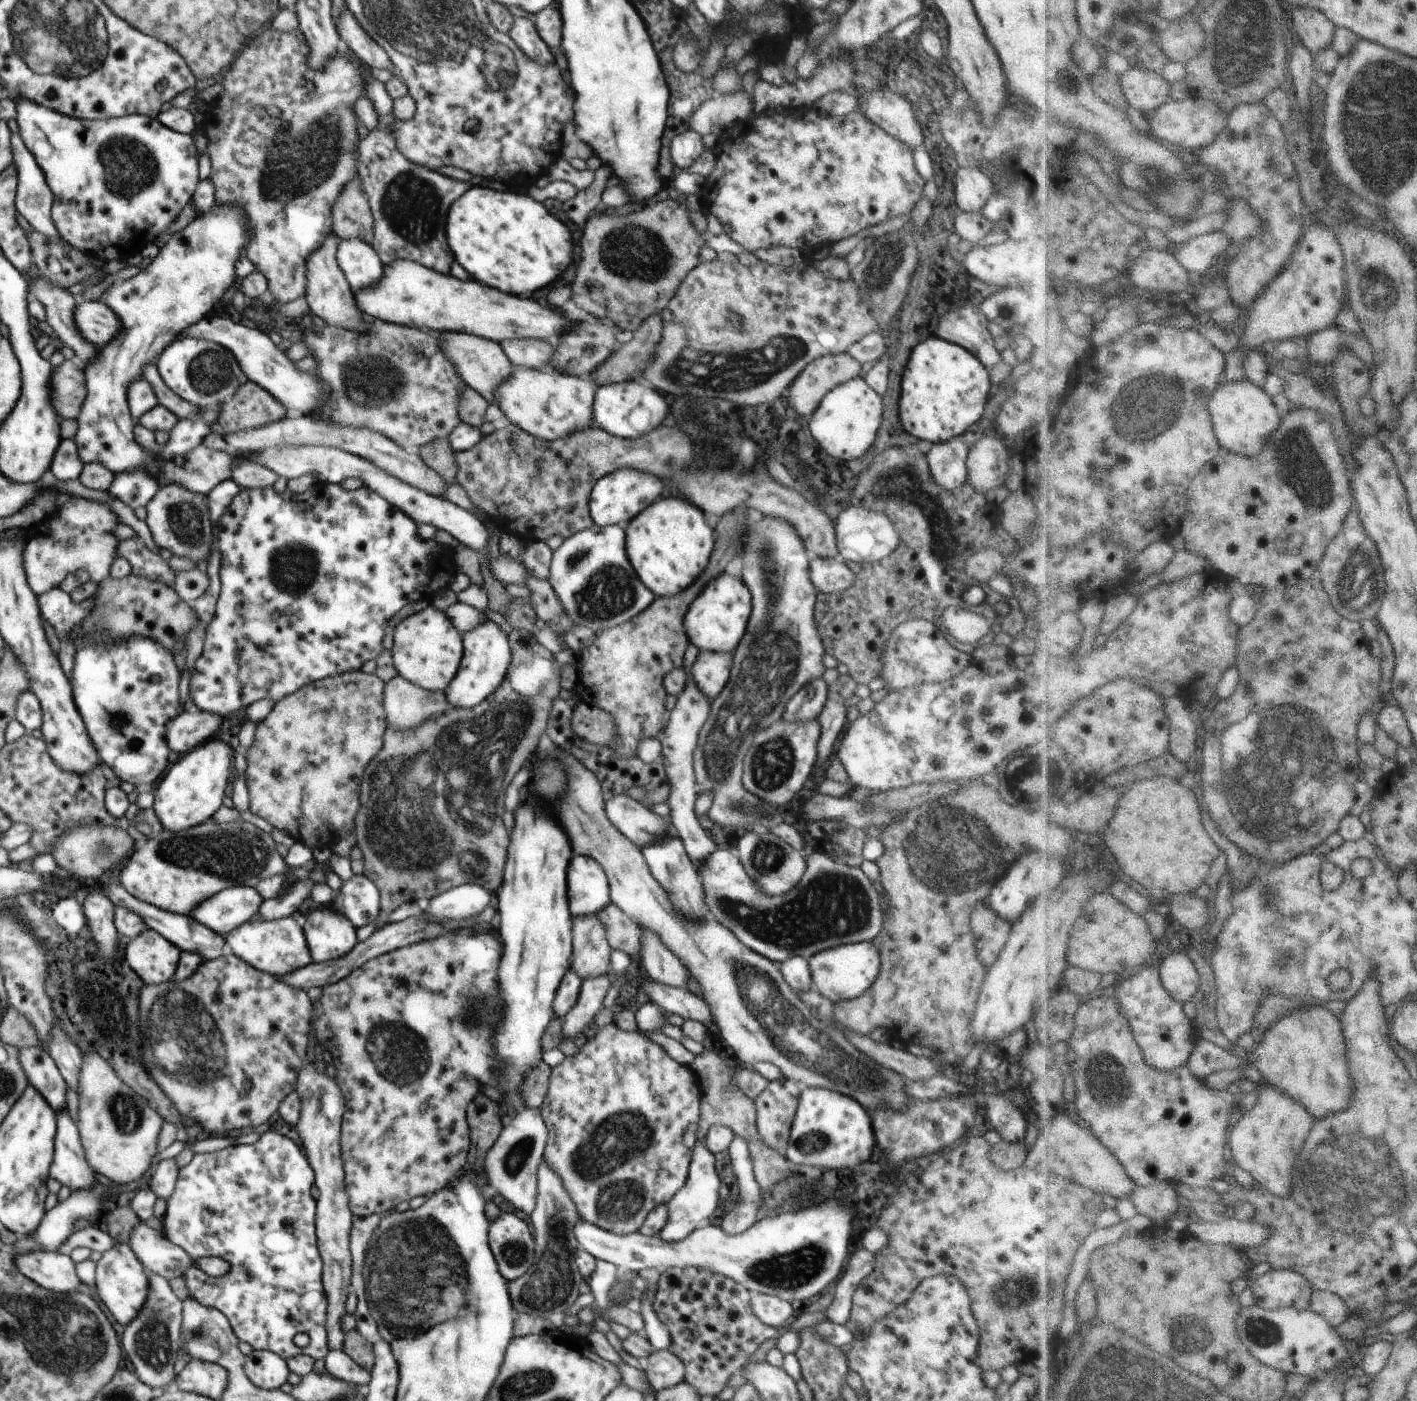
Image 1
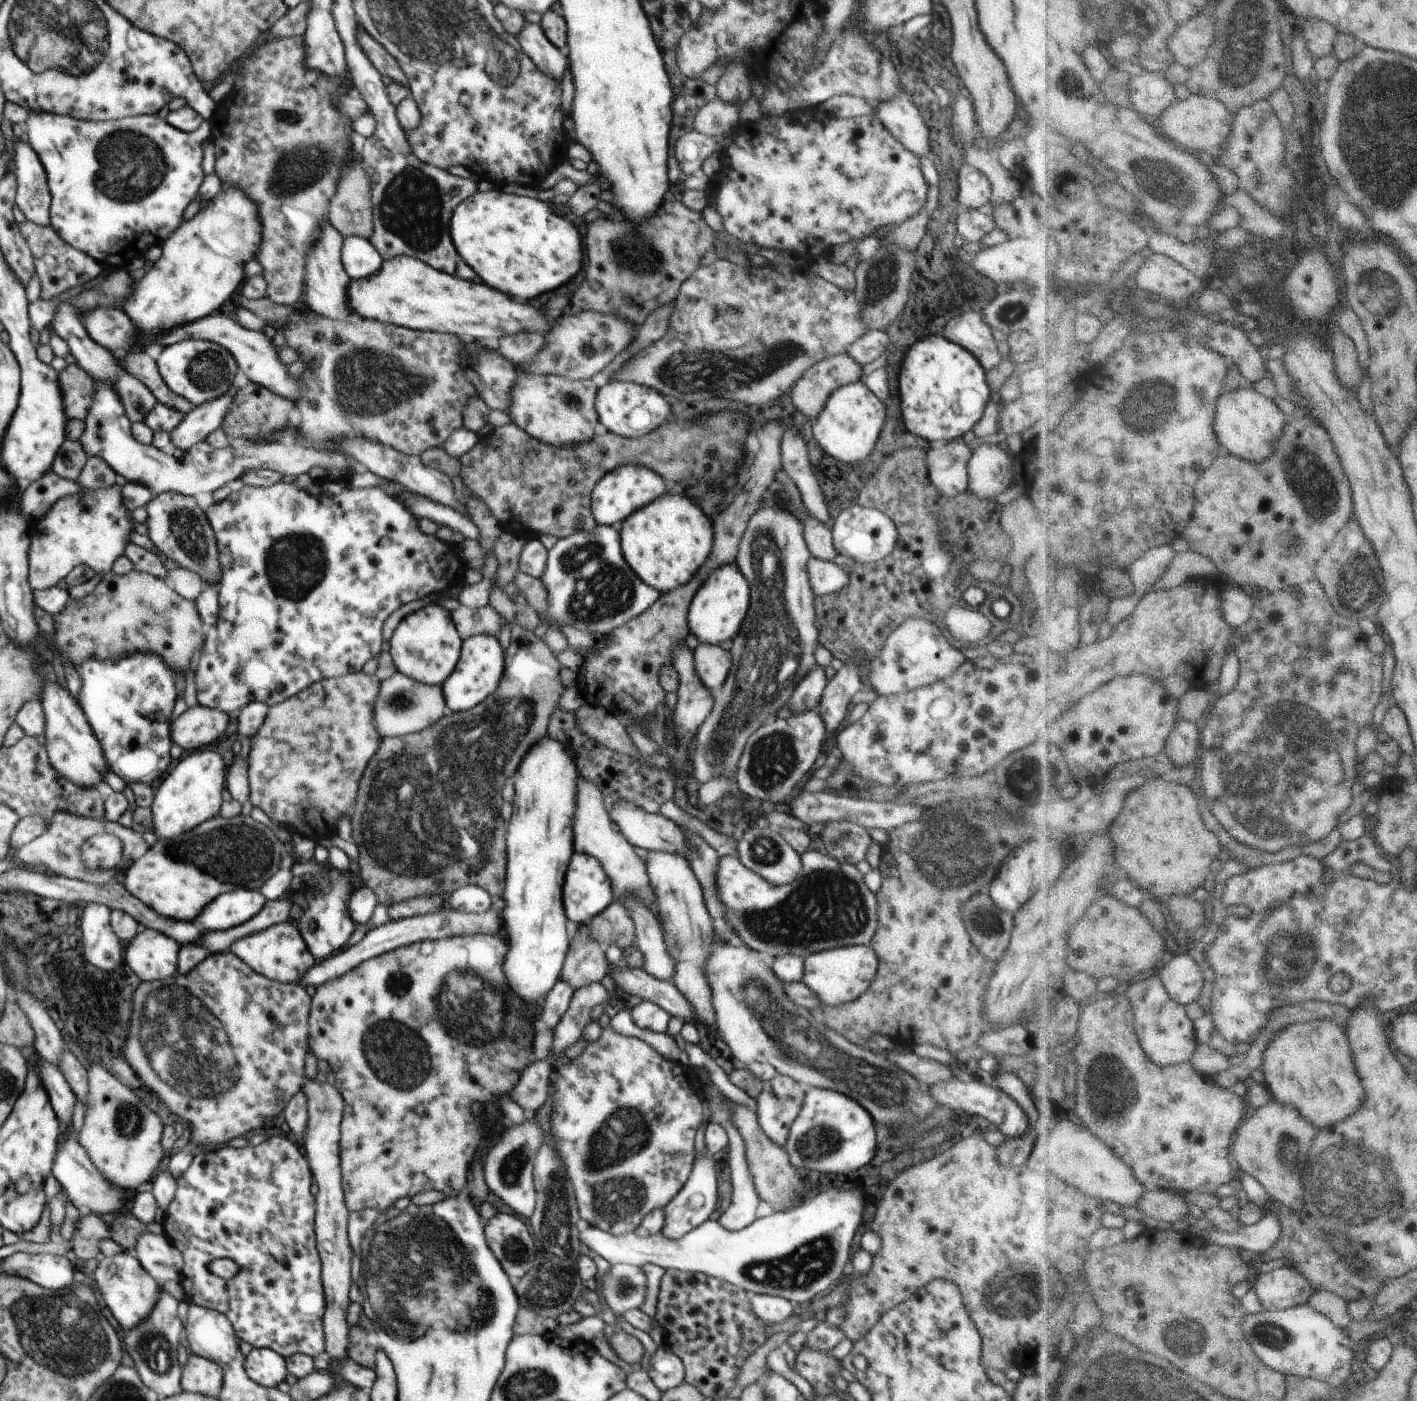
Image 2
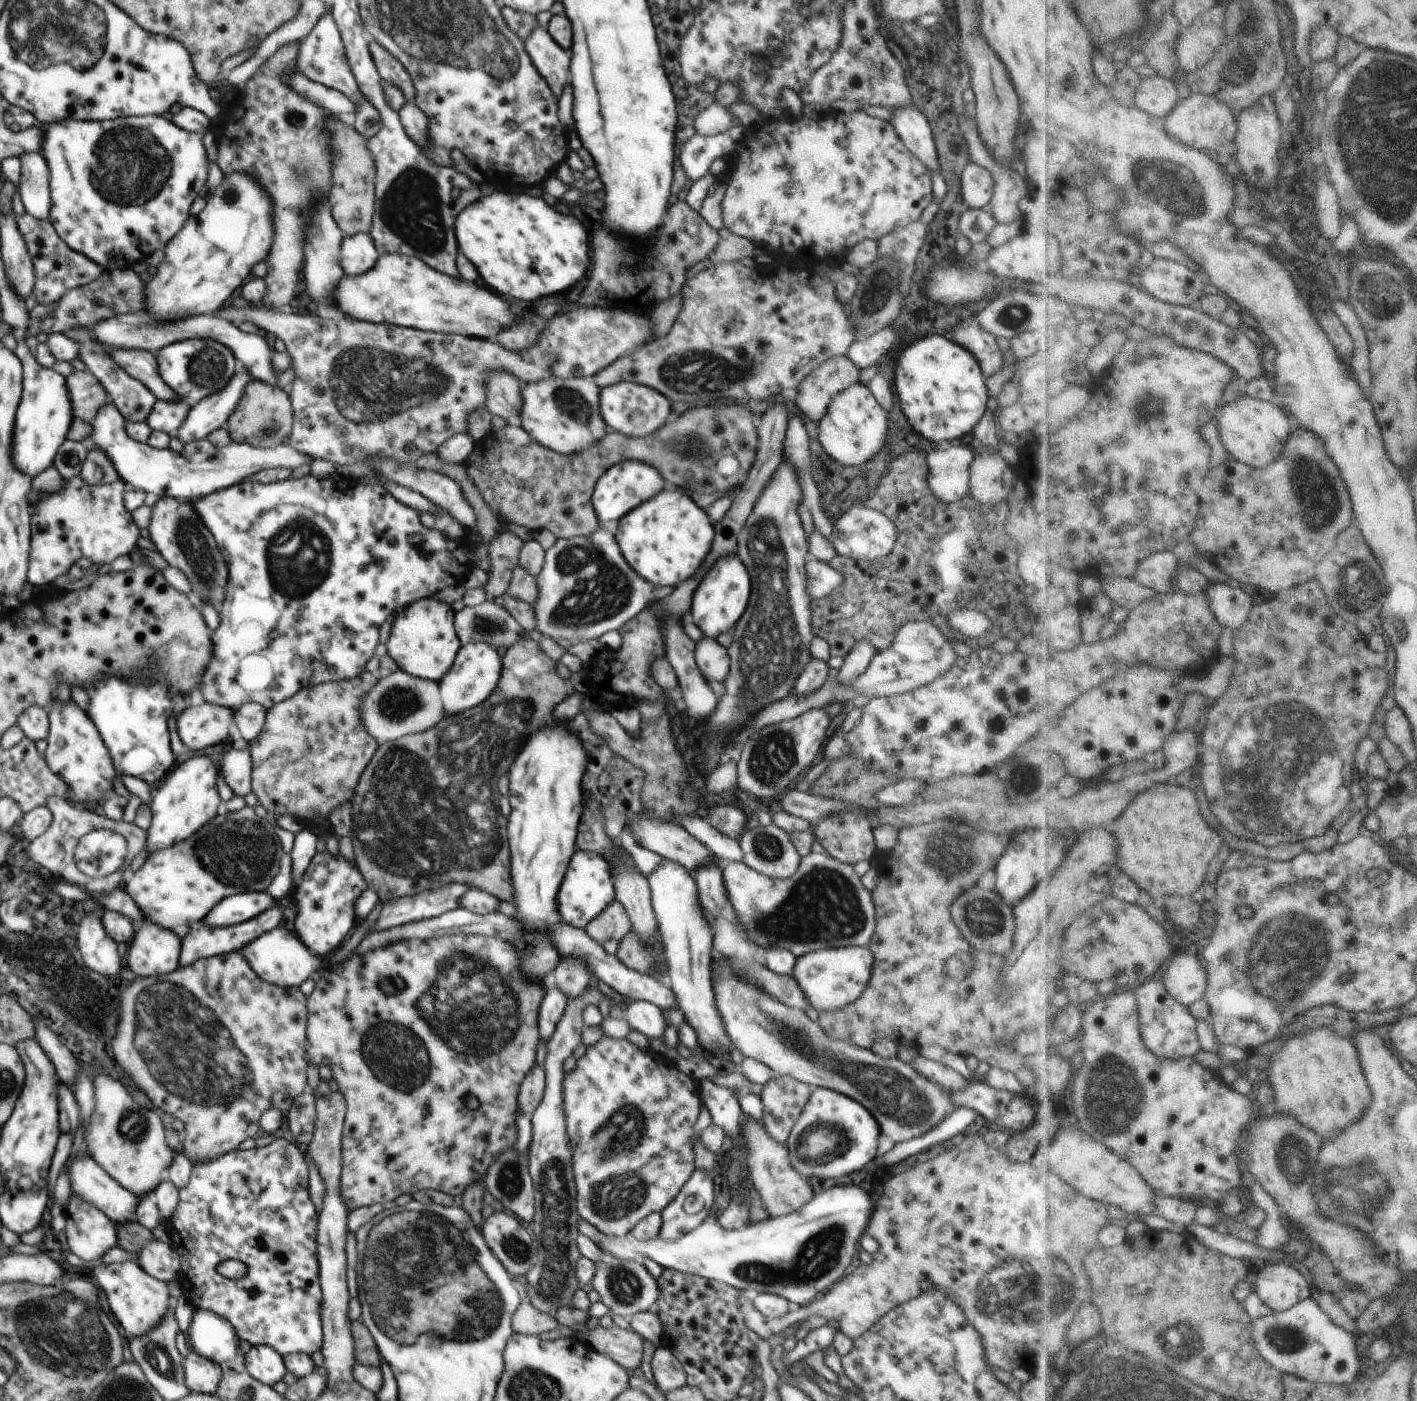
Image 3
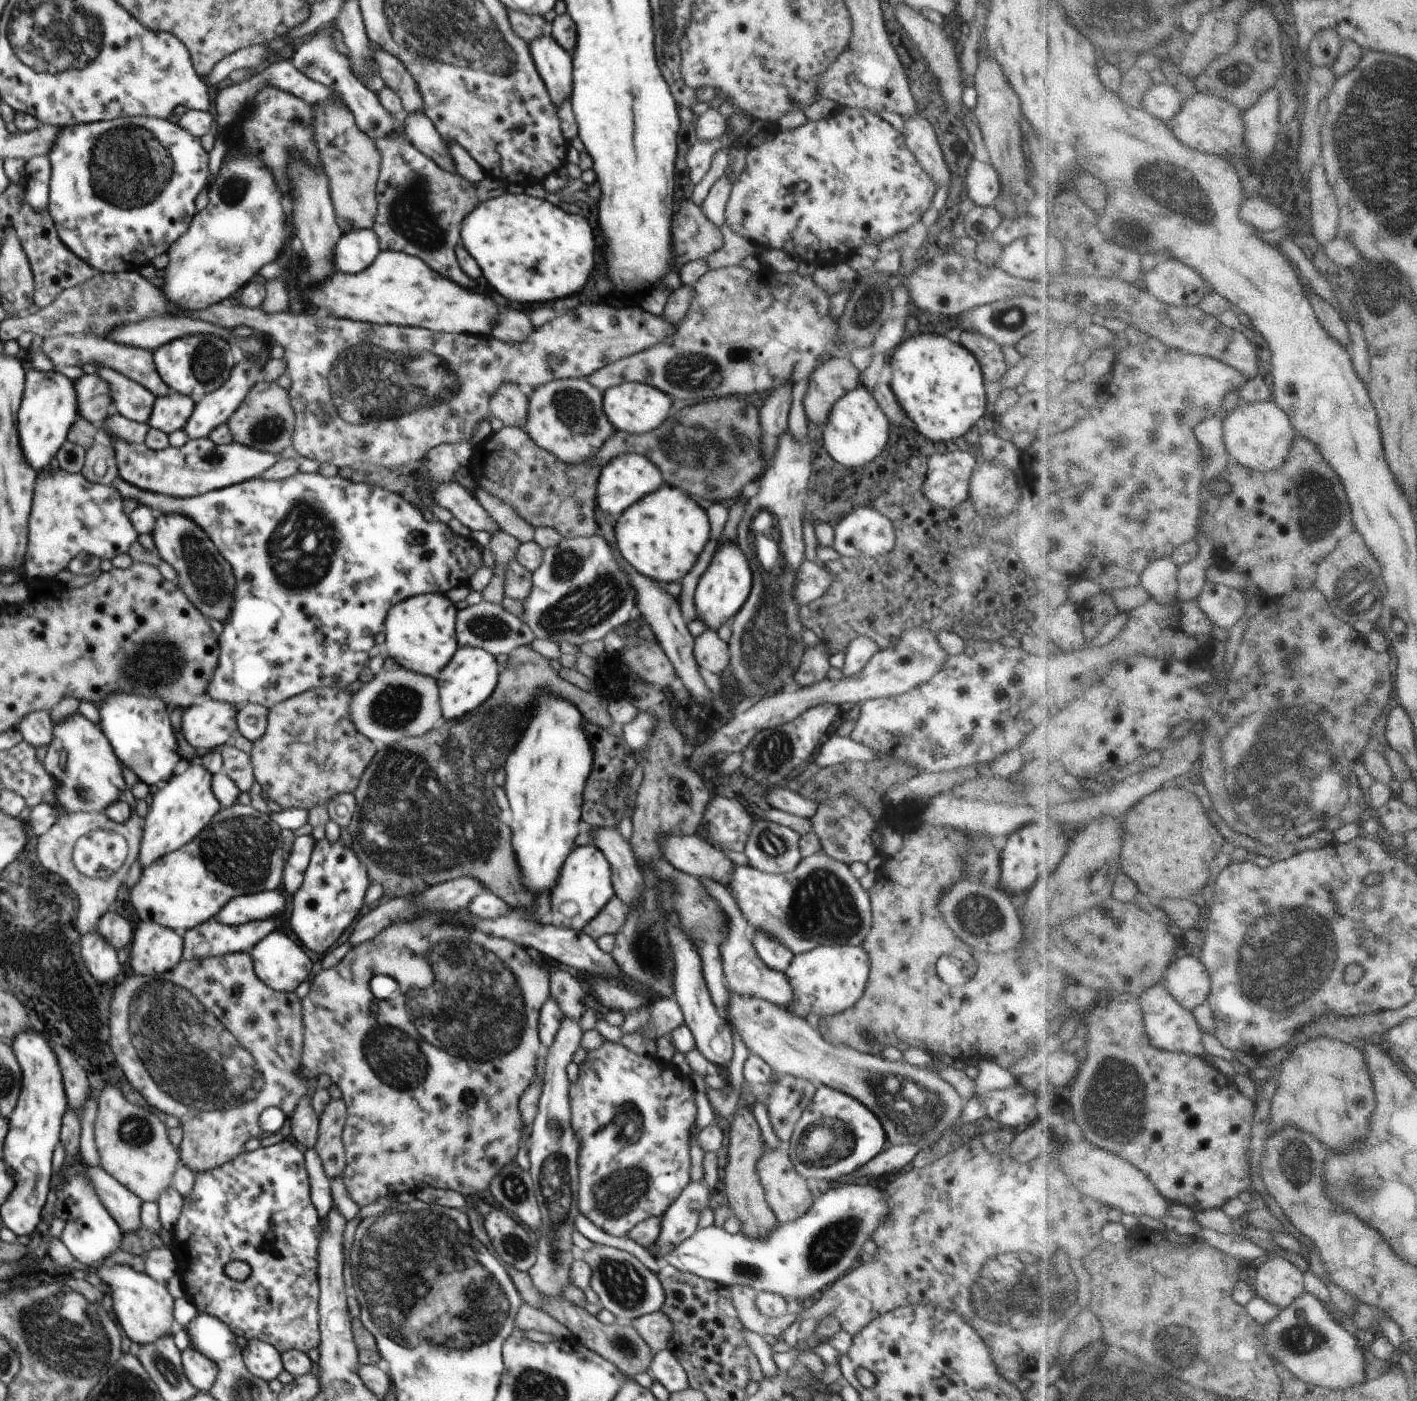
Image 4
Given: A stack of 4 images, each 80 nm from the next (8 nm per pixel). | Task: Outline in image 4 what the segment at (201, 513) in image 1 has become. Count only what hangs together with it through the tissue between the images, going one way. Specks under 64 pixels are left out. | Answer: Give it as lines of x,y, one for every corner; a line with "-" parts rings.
158,514
152,537
155,542
153,550
174,568
178,585
188,600
208,620
226,622
233,607
237,580
231,564
220,554
202,527
184,515

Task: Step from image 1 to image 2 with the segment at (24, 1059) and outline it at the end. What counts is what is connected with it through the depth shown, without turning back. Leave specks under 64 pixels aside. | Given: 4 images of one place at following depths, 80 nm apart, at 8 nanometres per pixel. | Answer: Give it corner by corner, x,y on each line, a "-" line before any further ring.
37,1054
36,1066
57,1119
60,1121
61,1130
66,1131
72,1125
72,1112
74,1112
77,1096
72,1092
62,1071
42,1059
39,1054

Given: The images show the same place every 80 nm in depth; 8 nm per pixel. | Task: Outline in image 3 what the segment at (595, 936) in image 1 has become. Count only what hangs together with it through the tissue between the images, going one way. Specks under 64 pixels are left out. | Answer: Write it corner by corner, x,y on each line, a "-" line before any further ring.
564,959
559,961
549,980
550,985
560,989
566,999
577,999
588,990
591,971
579,959

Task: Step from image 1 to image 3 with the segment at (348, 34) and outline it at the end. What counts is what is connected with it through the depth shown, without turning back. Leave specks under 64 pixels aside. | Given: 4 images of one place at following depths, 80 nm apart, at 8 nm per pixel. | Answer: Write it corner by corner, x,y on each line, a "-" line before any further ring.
376,41
370,43
370,52
381,78
397,86
403,92
406,103
414,104
415,88
404,65

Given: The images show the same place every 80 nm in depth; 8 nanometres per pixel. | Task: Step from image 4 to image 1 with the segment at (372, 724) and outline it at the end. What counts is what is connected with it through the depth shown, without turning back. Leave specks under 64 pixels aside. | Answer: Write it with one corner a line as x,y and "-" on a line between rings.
398,674
384,685
383,713
387,727
392,727
395,731
405,731
419,727
431,718
440,717
450,708
448,699
442,692
431,691
417,684
412,684

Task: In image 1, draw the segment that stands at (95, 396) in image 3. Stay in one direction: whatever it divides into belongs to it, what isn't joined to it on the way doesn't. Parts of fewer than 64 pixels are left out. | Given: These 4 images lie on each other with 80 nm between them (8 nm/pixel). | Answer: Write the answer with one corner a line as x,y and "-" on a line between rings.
64,359
60,366
53,367
50,390
60,421
76,419
87,397
84,369

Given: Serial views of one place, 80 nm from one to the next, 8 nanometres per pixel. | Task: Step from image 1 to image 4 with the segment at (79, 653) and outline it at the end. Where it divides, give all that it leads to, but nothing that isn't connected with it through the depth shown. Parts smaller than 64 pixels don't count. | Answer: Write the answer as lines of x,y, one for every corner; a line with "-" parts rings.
110,693
105,701
98,705
99,708
99,726
110,741
116,756
119,758
122,766
130,768
136,773
137,778
148,784
152,789
156,784
169,781
173,777
174,768
180,762
181,756
178,754
179,742
174,735
174,729
170,723
169,706
158,697
145,697
132,693

